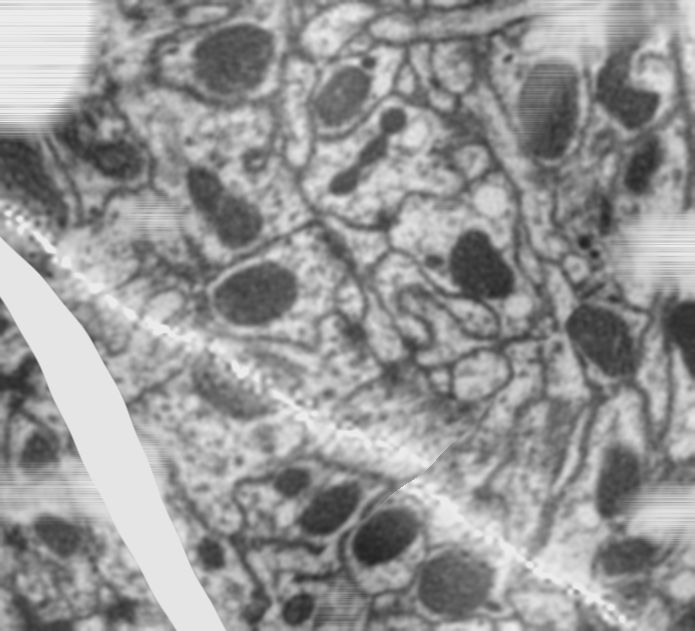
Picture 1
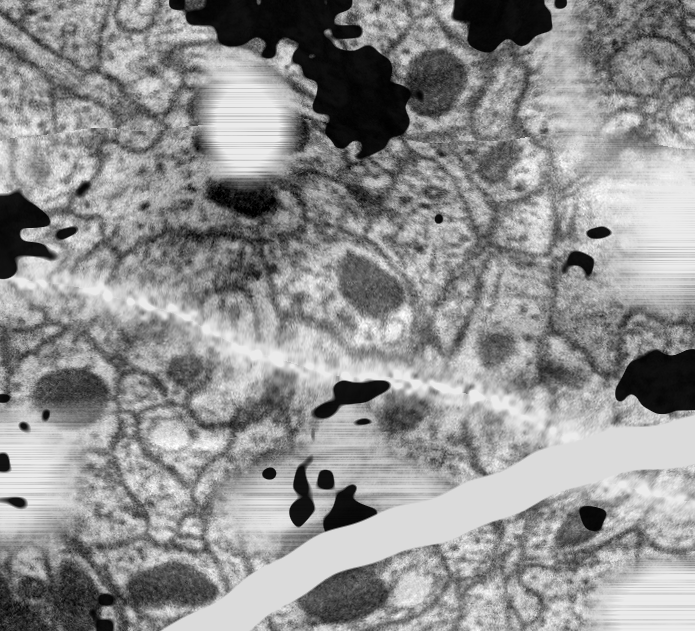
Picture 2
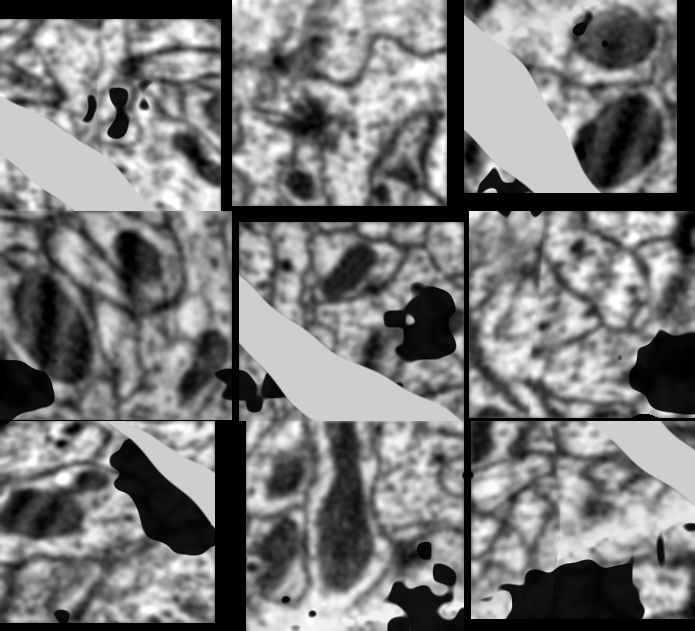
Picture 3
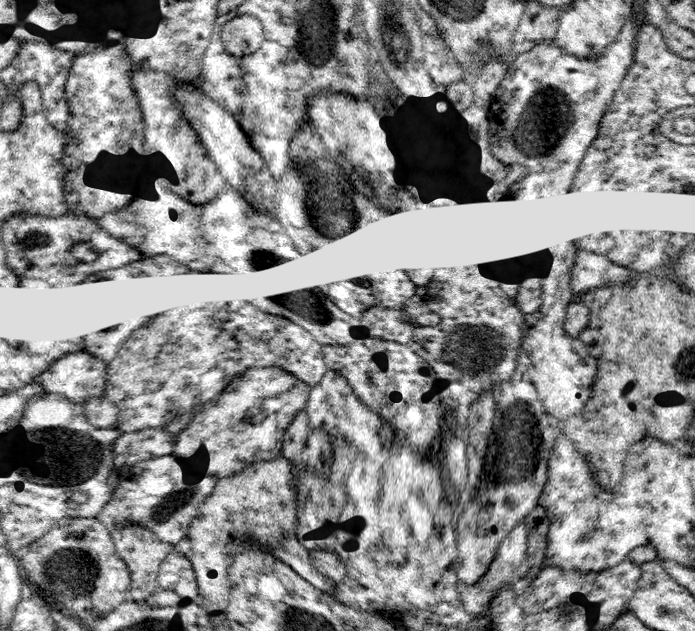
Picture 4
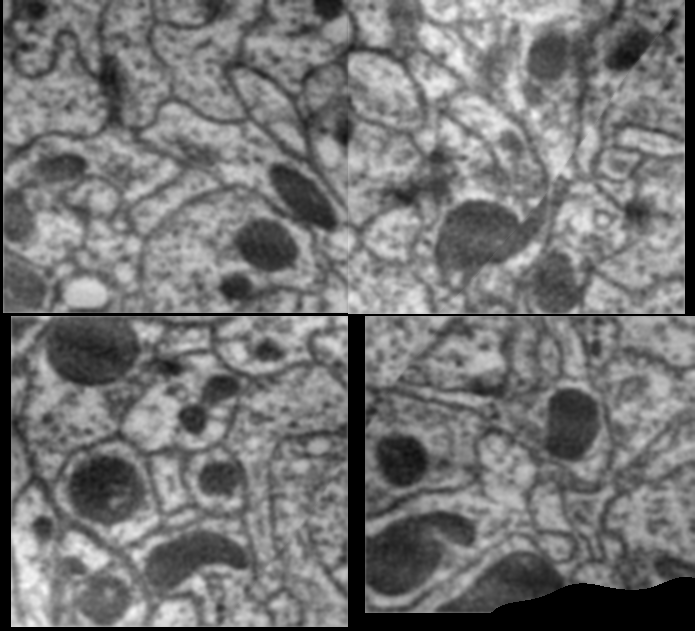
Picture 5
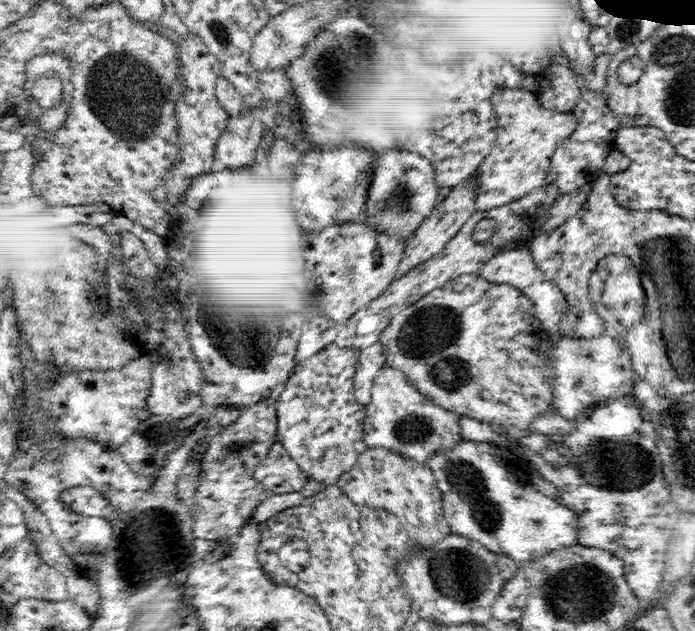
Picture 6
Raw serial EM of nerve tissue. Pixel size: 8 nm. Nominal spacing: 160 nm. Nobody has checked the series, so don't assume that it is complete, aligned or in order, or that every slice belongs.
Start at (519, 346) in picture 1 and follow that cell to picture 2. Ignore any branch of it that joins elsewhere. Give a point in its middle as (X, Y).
(156, 488)

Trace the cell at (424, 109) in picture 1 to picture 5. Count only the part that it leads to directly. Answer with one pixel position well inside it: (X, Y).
(243, 153)

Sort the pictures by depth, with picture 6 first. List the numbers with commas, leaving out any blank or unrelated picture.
6, 5, 4, 2, 3, 1

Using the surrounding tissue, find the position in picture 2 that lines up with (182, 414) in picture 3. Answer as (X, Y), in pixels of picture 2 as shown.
(389, 190)

